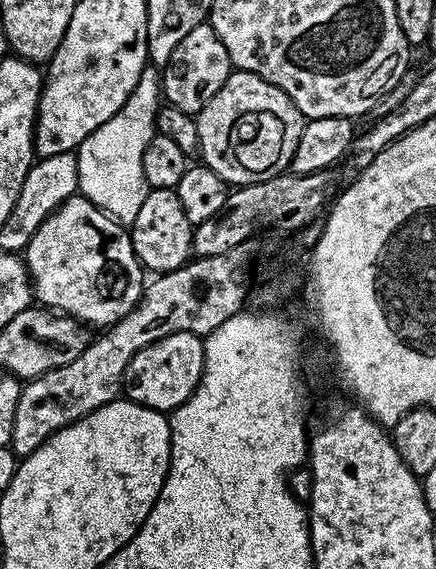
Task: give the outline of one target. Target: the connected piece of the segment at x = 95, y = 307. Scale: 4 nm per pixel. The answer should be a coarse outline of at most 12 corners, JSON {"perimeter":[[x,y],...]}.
{"perimeter":[[80,193],[23,258],[36,302],[93,329],[147,286],[132,234]]}

